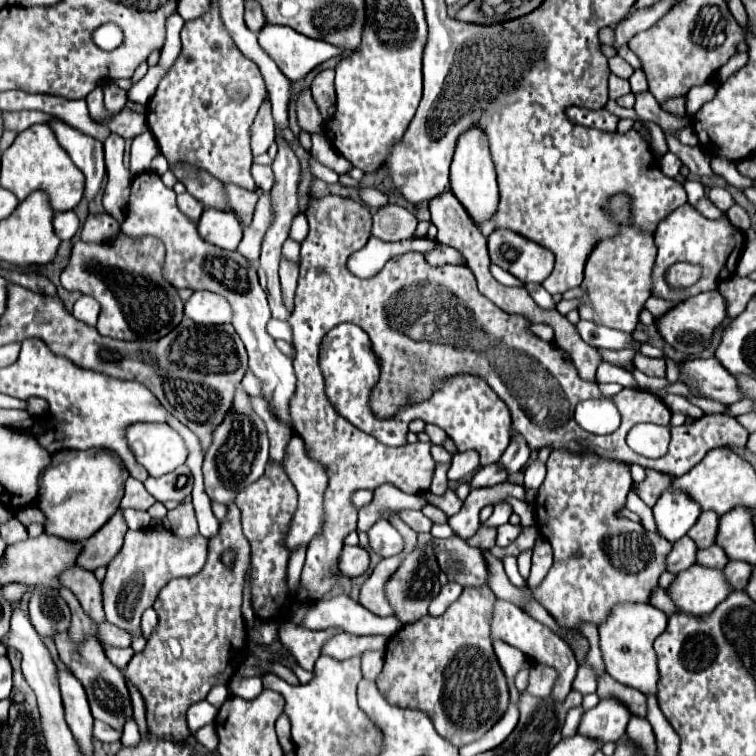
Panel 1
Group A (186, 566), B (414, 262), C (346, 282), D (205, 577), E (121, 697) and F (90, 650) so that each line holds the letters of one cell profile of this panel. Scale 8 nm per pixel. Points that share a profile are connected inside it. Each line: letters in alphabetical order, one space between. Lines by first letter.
A
B C
D
E F

